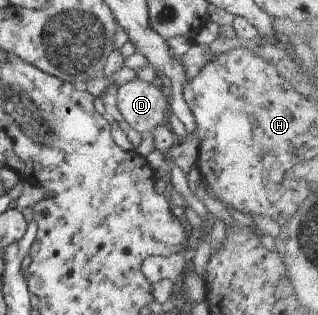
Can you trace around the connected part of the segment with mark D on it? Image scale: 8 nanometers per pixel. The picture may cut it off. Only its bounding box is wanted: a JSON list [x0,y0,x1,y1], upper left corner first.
[115,79,168,135]

